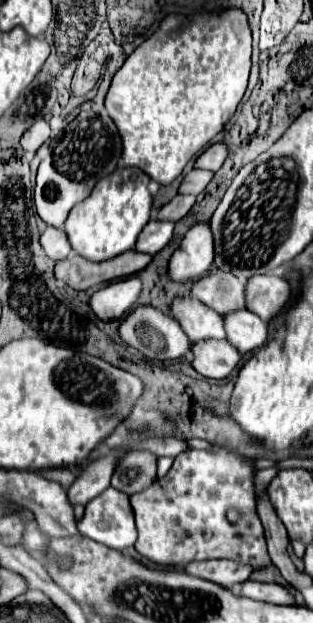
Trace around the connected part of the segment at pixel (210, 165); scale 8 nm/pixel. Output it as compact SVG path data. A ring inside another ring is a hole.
M216 142L196 160L196 168L204 168L204 170L216 172L216 170L222 168L226 158L228 158L228 144L226 142Z

